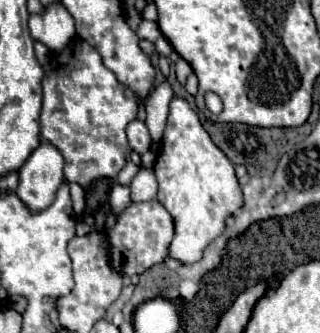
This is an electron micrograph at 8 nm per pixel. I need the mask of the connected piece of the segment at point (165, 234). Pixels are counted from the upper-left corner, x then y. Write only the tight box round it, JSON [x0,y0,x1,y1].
[107,200,175,276]

